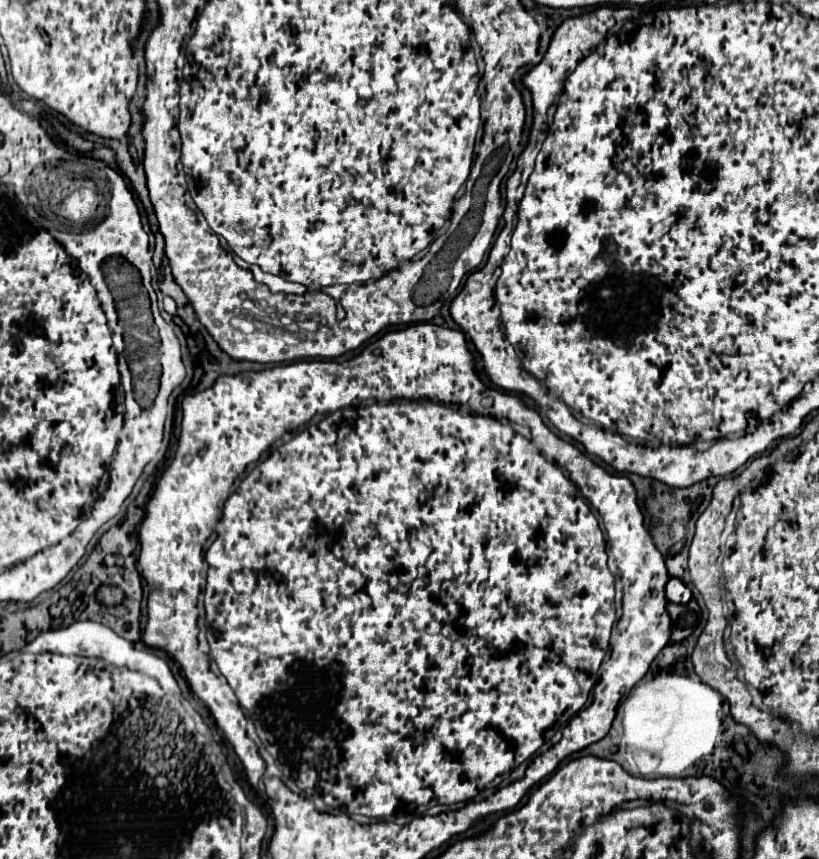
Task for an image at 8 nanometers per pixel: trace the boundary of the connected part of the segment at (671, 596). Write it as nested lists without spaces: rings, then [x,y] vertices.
[[[670,579],[666,585],[666,595],[668,601],[672,603],[688,603],[692,599],[692,591],[686,583],[682,583],[680,579]]]

